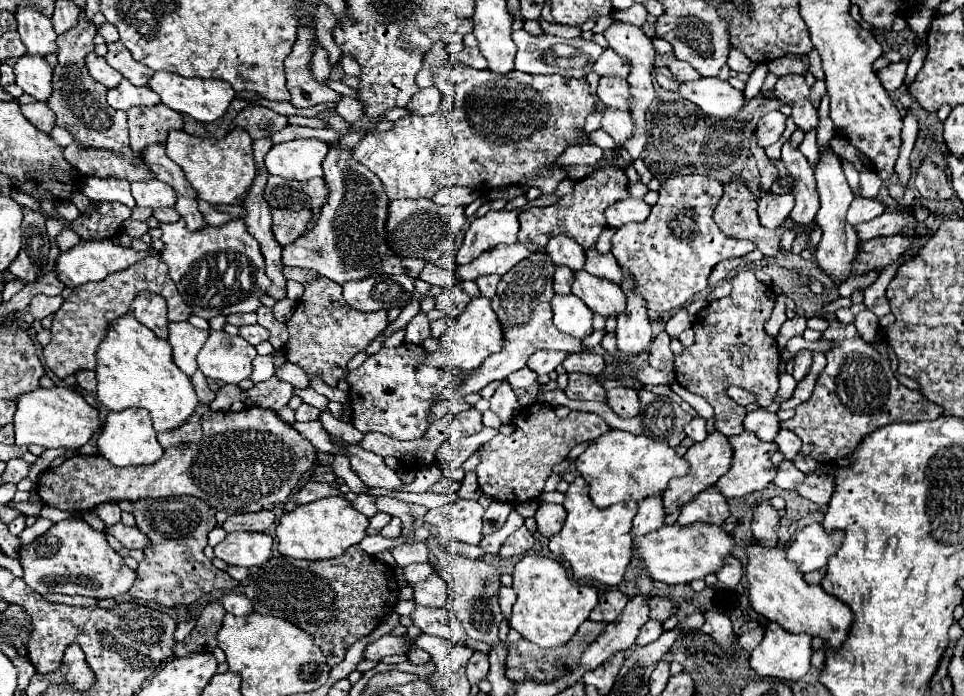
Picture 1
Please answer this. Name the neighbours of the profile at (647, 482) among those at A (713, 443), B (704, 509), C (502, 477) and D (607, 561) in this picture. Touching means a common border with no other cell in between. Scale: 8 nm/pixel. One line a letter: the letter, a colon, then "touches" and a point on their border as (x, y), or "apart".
A: touches (678, 477)
B: apart
C: touches (599, 435)
D: touches (606, 506)

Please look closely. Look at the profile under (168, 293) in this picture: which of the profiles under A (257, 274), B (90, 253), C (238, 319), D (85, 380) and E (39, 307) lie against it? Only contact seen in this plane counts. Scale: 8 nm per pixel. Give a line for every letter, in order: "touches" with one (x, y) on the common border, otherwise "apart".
A: touches (174, 283)
B: touches (116, 272)
C: apart
D: touches (85, 369)
E: touches (60, 306)

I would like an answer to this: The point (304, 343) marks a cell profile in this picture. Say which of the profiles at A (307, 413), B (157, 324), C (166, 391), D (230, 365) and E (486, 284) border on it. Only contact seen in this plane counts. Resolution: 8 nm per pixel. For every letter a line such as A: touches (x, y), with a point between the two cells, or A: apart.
A: apart
B: apart
C: apart
D: apart
E: apart

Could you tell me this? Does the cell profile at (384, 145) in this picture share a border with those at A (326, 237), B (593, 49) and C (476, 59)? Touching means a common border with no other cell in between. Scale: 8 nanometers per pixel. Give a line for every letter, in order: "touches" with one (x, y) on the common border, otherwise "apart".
A: touches (372, 172)
B: touches (549, 74)
C: touches (469, 66)

